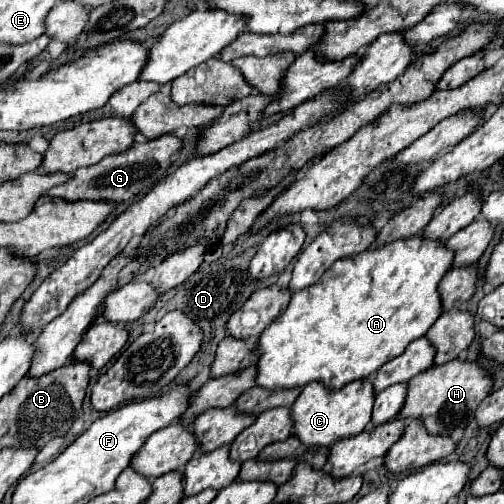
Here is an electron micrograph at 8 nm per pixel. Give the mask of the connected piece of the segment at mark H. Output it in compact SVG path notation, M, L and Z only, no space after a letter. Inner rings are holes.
M454 359L450 363L430 367L408 381L408 397L398 417L422 417L432 435L452 435L456 423L458 427L466 427L474 419L476 407L492 391L492 387L494 377L488 375L476 361Z

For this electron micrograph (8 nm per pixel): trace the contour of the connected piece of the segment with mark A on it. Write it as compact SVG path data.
M416 233L408 239L398 239L394 243L388 243L384 247L376 247L376 249L368 249L368 251L362 251L358 255L352 255L352 257L344 257L344 259L338 259L324 275L318 283L310 285L308 289L302 289L298 293L294 293L288 309L276 319L272 321L266 331L262 333L260 337L260 347L258 347L258 377L256 377L256 383L262 385L262 387L268 387L268 389L290 389L290 387L300 387L300 385L308 385L310 381L322 381L326 387L330 389L338 389L350 381L356 381L356 379L364 379L364 377L370 377L372 373L376 373L384 363L388 363L390 359L398 357L404 353L406 345L412 343L414 339L426 335L426 331L436 323L436 319L442 315L442 301L440 301L440 293L438 293L438 283L442 281L442 277L448 273L448 269L452 267L452 259L454 259L454 251L444 247L444 243L436 241L436 239L426 239L422 233Z

